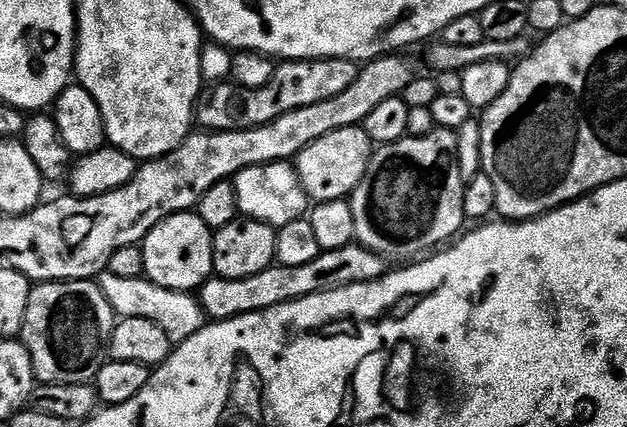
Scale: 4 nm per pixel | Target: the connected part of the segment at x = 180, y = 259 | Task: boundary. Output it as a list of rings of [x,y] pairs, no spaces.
[[[194,211],[175,213],[164,217],[144,236],[139,246],[144,264],[143,276],[149,282],[163,289],[173,289],[176,293],[199,290],[200,286],[213,276],[212,239],[214,233],[202,223]]]

